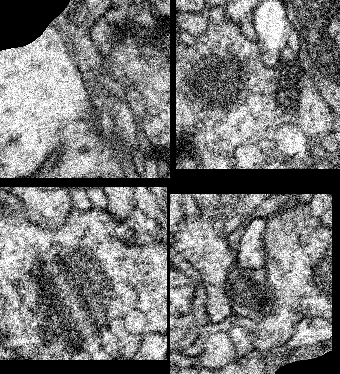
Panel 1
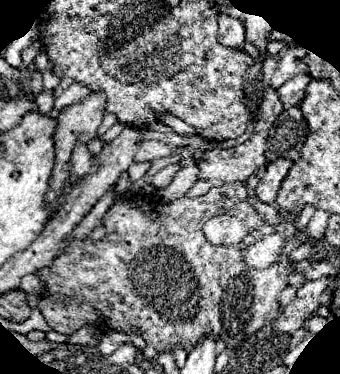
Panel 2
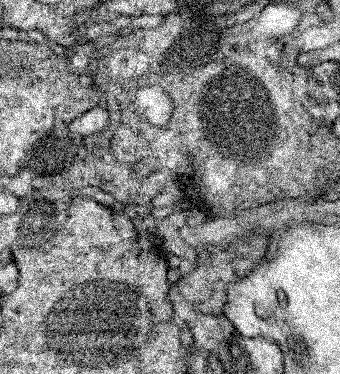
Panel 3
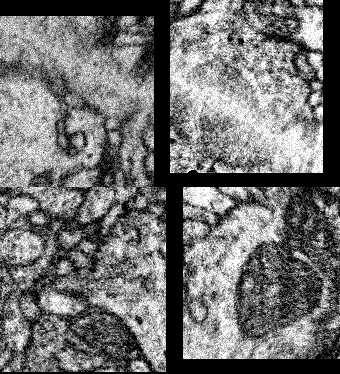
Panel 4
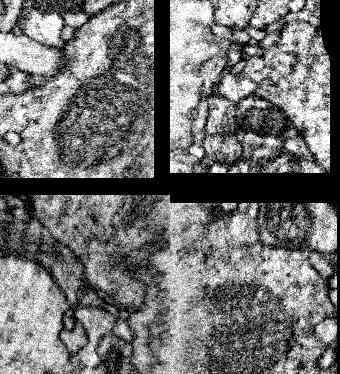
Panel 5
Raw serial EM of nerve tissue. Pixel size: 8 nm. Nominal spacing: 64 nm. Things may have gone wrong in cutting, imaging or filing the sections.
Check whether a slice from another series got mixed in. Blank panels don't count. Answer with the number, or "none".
none

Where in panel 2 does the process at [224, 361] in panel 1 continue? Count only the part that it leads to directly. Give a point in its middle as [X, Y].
[292, 60]

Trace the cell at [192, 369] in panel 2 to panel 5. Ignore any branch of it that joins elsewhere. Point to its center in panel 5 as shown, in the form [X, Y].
[46, 29]

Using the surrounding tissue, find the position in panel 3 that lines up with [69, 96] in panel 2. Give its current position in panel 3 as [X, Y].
[198, 319]

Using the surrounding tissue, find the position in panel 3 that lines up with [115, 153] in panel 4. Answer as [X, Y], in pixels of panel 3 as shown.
[221, 323]

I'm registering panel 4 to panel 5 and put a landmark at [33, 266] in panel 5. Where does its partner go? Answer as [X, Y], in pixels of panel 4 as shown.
[28, 91]

